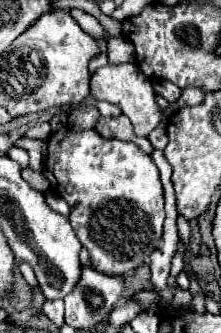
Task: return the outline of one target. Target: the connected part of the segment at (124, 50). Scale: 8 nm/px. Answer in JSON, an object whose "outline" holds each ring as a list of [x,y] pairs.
{"outline":[[[125,35],[113,37],[107,43],[107,55],[111,63],[125,63],[125,61],[135,61],[135,49],[133,43],[129,39],[125,39]]]}

